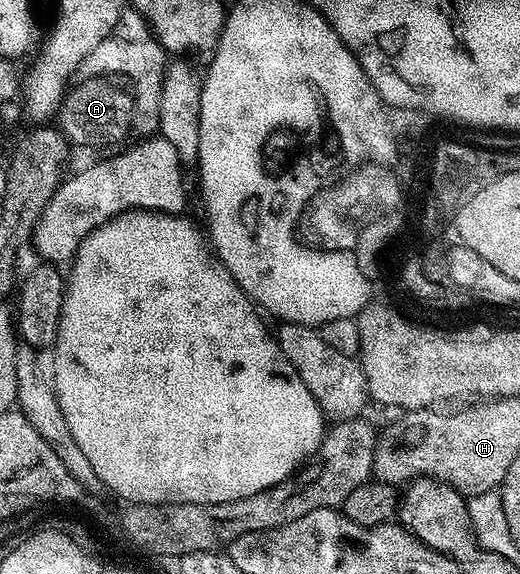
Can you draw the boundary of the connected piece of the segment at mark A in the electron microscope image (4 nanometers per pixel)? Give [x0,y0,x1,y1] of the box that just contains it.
[58,79,134,147]

